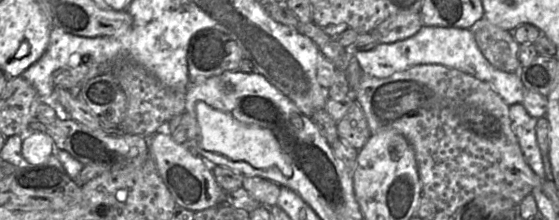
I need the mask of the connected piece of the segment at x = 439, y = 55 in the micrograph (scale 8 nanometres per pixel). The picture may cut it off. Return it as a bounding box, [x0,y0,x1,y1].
[352,25,526,106]

